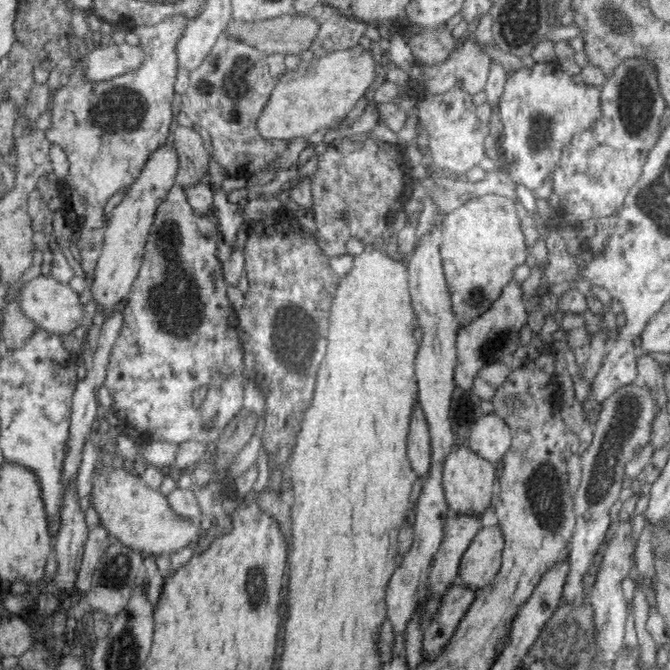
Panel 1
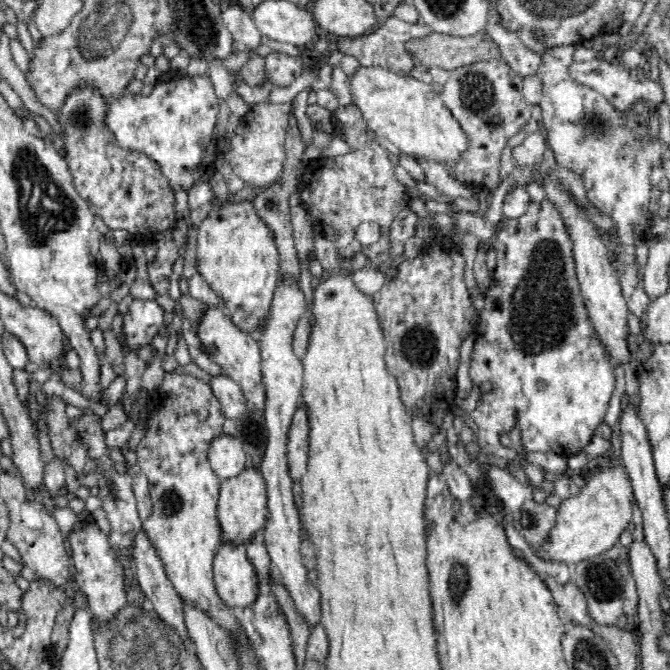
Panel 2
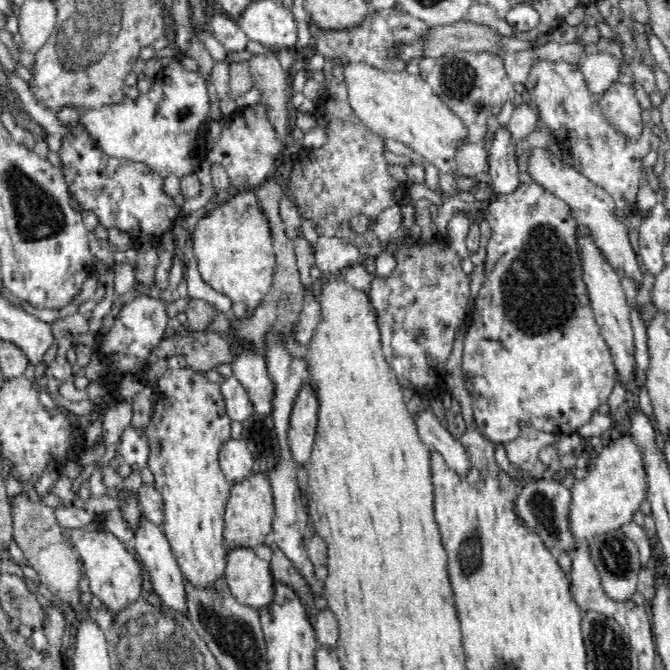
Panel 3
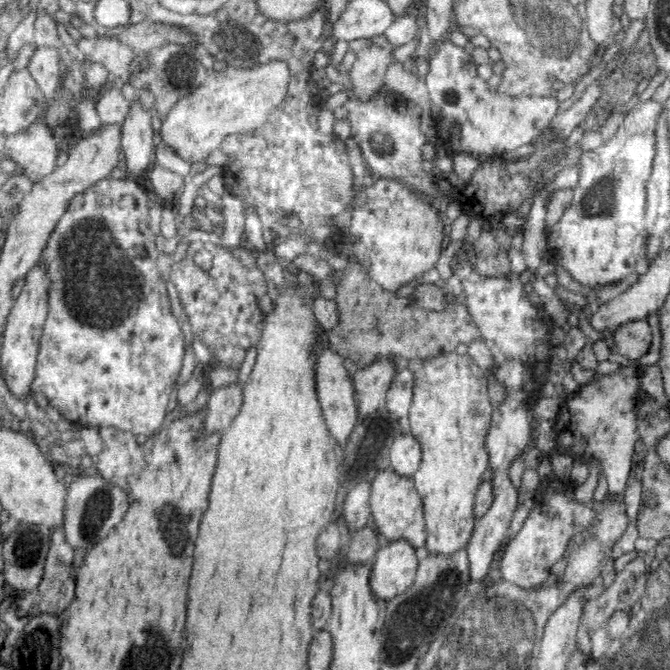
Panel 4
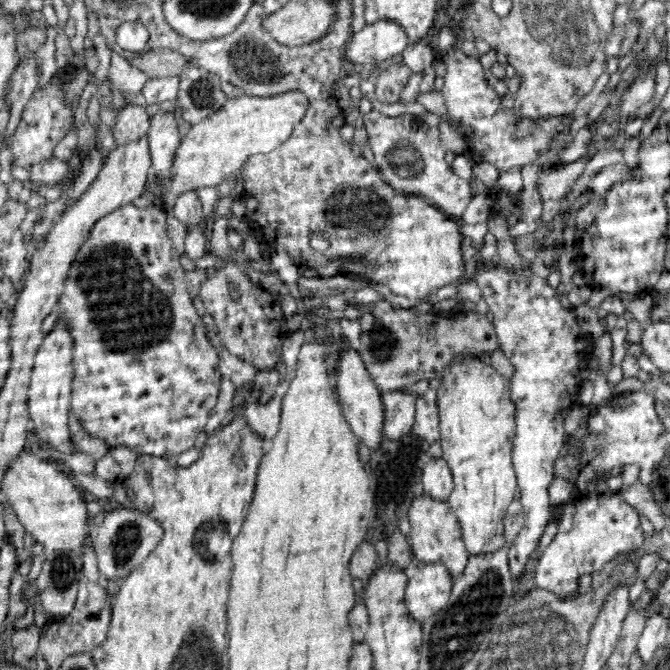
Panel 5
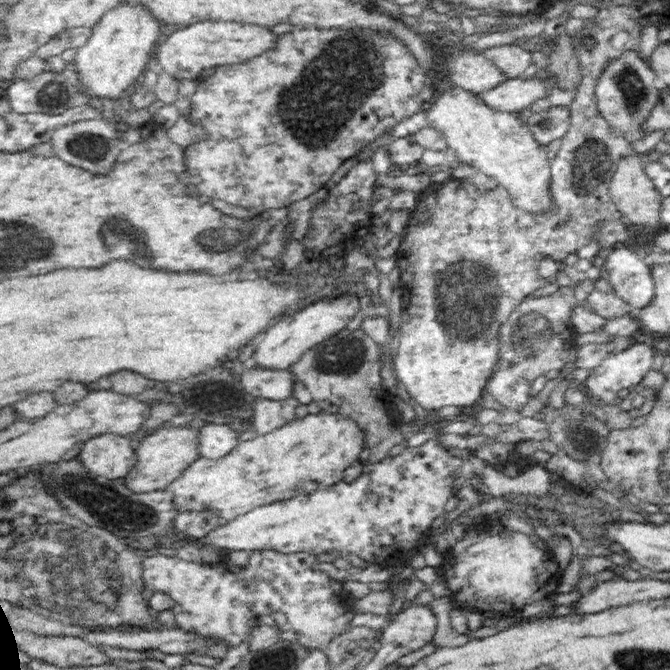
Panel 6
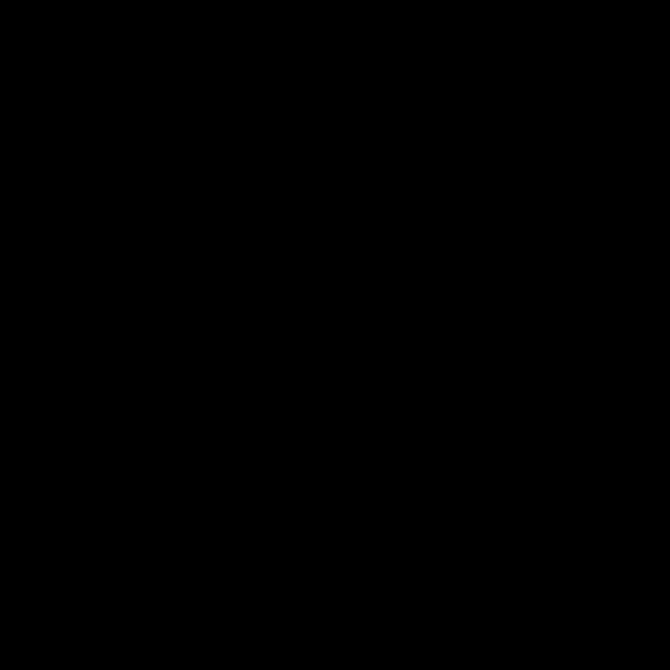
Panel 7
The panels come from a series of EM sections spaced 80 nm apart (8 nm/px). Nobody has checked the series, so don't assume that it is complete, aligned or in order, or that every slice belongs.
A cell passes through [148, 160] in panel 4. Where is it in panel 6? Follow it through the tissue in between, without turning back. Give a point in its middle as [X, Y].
[512, 96]

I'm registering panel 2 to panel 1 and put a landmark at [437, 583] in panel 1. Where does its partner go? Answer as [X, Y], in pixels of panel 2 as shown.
[277, 596]

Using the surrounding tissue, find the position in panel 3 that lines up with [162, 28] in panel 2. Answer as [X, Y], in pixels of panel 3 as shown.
[145, 29]

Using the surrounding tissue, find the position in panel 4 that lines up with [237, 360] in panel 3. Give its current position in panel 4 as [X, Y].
[404, 347]

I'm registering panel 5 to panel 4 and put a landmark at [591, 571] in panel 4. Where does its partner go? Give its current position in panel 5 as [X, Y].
[627, 580]

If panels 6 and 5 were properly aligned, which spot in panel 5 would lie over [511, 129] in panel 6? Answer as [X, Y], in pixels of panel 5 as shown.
[200, 131]

